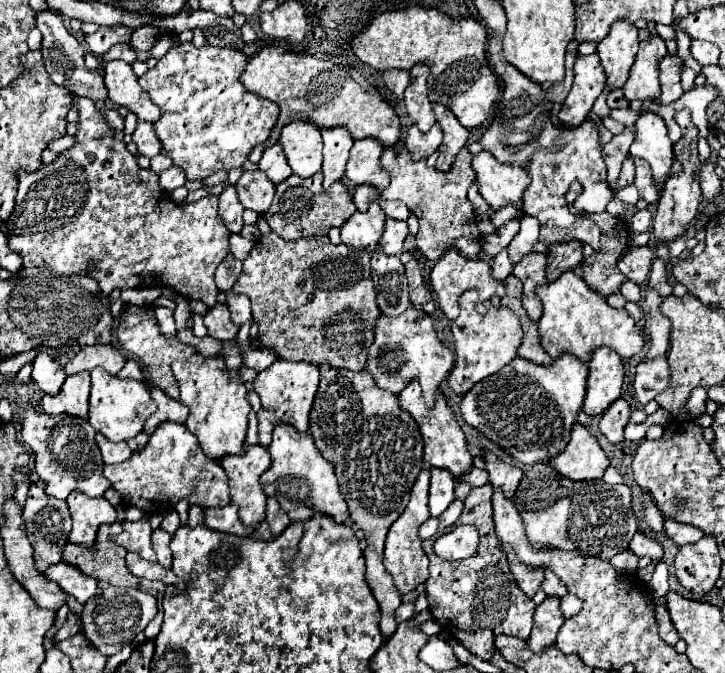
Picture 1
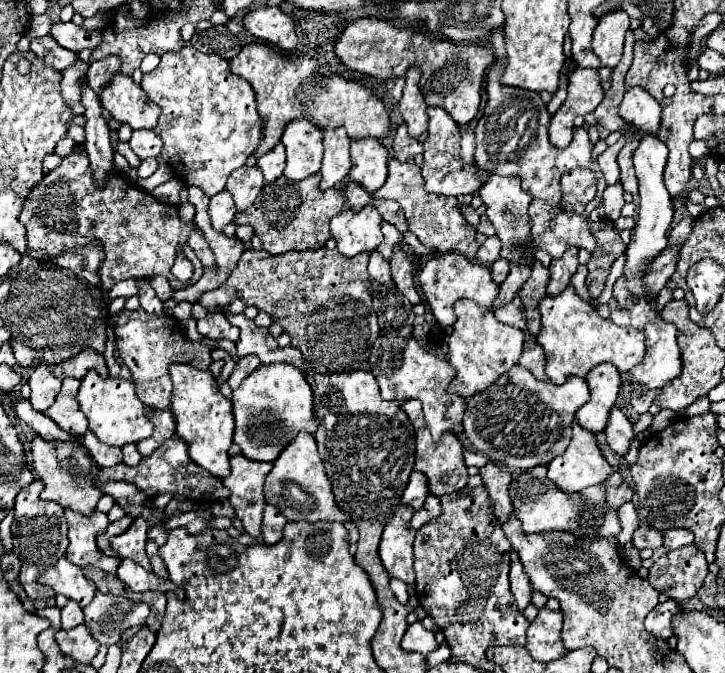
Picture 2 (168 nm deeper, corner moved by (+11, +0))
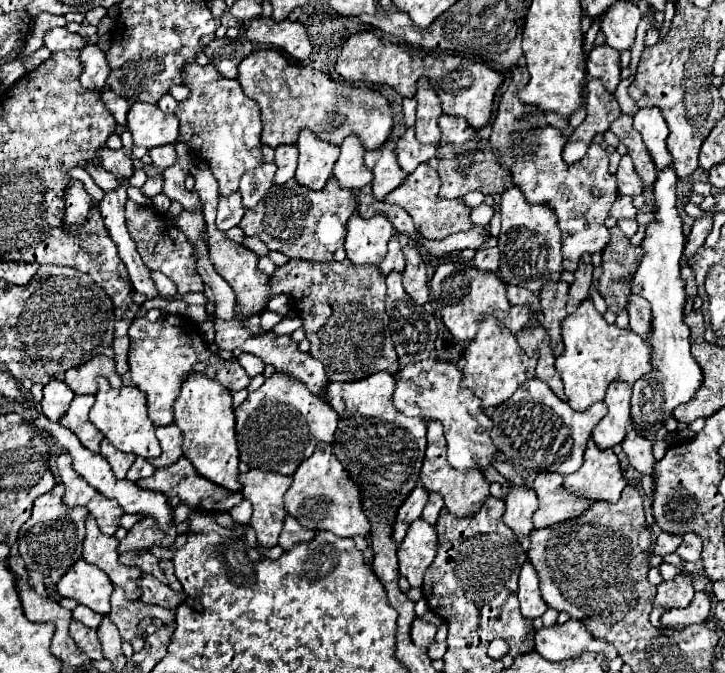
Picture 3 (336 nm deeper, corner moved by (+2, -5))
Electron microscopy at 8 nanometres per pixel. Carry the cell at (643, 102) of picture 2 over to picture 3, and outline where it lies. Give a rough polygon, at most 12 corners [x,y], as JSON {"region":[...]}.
{"region":[[657,107],[637,109],[633,127],[663,169],[671,165],[667,125]]}

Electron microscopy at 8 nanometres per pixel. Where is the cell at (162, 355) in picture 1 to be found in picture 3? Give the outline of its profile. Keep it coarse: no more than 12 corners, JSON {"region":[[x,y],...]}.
{"region":[[183,315],[129,327],[131,379],[155,425],[189,373],[229,391],[249,375],[211,353]]}

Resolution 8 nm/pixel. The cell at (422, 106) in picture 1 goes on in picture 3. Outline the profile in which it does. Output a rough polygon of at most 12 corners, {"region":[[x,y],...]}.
{"region":[[427,77],[417,83],[417,141],[439,143],[439,97]]}

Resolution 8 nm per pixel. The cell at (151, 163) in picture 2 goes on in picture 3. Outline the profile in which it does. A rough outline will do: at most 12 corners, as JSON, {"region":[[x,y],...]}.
{"region":[[161,175],[149,177],[141,191],[147,197],[155,197],[163,189]]}

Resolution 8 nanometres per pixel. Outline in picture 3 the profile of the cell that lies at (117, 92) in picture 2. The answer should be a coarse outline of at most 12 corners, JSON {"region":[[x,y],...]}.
{"region":[[137,101],[127,113],[135,145],[173,143],[179,121],[157,105]]}

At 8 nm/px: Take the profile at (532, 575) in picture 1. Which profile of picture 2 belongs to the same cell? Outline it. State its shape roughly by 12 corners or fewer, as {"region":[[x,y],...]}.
{"region":[[514,550],[510,554],[510,590],[518,610],[532,600],[532,586]]}

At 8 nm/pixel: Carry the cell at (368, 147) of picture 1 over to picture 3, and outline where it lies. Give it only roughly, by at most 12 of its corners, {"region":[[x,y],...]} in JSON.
{"region":[[385,147],[367,151],[373,197],[397,189],[407,173]]}

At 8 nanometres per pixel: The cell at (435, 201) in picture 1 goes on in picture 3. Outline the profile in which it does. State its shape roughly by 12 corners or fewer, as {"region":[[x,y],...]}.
{"region":[[427,163],[385,197],[403,207],[427,239],[469,231],[463,199],[437,195]]}

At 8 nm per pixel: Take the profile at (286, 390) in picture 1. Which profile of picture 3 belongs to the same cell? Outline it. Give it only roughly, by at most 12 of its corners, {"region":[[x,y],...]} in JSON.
{"region":[[275,371],[235,409],[239,459],[291,475],[339,415]]}

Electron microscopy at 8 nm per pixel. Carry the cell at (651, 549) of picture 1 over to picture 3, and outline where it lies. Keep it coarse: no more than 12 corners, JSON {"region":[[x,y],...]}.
{"region":[[661,533],[653,543],[655,555],[673,553],[681,545],[681,535]]}

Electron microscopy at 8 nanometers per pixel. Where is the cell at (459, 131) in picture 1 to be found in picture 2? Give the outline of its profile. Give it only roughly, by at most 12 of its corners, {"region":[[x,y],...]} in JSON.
{"region":[[428,108],[424,188],[474,194],[484,180],[464,168],[460,128],[444,108]]}

